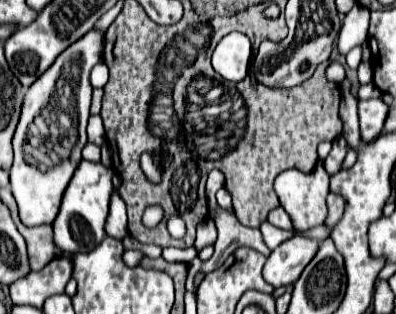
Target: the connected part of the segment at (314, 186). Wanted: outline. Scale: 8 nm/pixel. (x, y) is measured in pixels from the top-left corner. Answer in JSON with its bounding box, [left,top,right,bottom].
[275,161,329,231]

